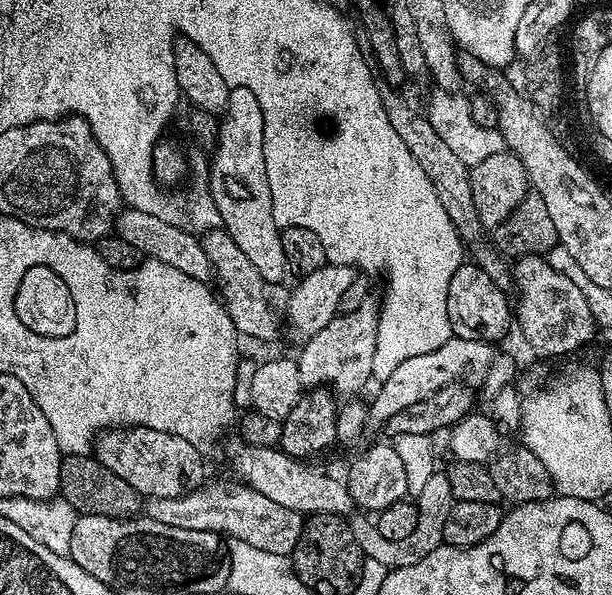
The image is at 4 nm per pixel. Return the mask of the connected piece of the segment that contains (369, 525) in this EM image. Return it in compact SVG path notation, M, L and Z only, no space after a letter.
M435 476L432 480L428 480L426 493L417 503L418 527L416 532L412 532L412 536L408 536L408 540L388 540L385 536L380 536L377 521L370 519L369 522L366 519L369 517L366 516L349 519L352 535L356 536L356 541L360 544L365 559L376 560L380 564L384 564L387 570L411 566L424 560L424 556L428 556L428 552L432 552L437 546L443 545L444 524L448 521L448 512L452 512L455 501L456 499L452 496L452 484L449 477Z

